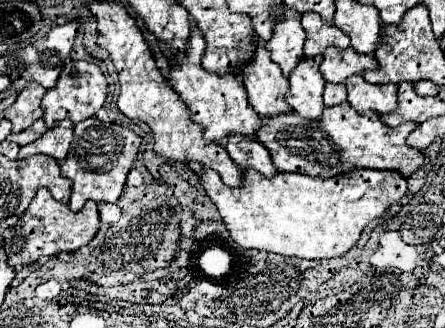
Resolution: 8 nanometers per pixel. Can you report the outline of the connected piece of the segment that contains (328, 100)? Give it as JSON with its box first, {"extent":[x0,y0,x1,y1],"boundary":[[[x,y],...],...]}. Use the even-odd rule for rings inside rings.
{"extent":[323,83,347,105],"boundary":[[[327,83],[325,85],[325,91],[323,91],[323,101],[325,105],[339,105],[347,99],[347,91],[345,91],[345,85],[339,83],[339,85],[333,85],[333,83]]]}

